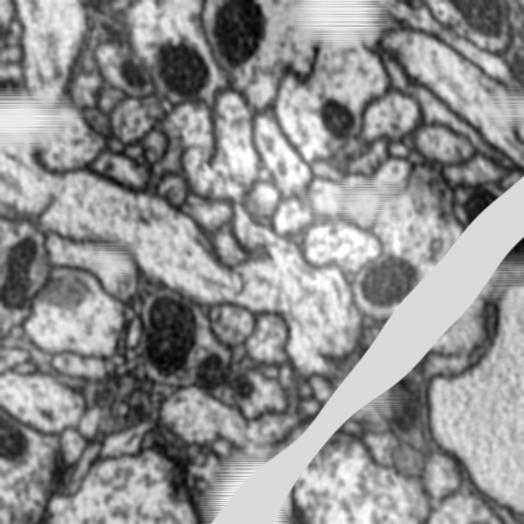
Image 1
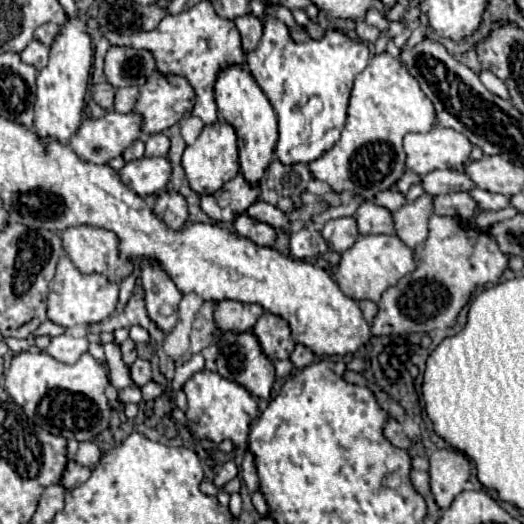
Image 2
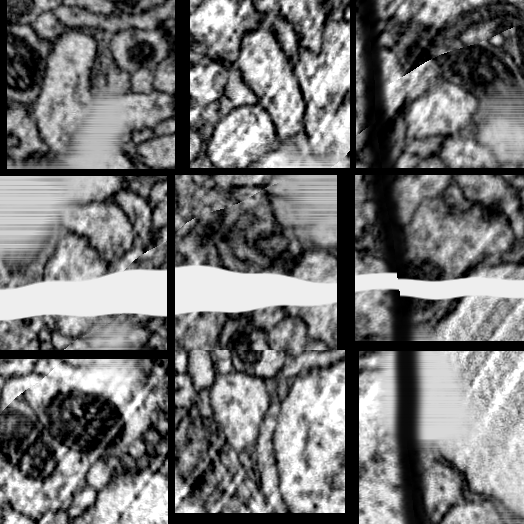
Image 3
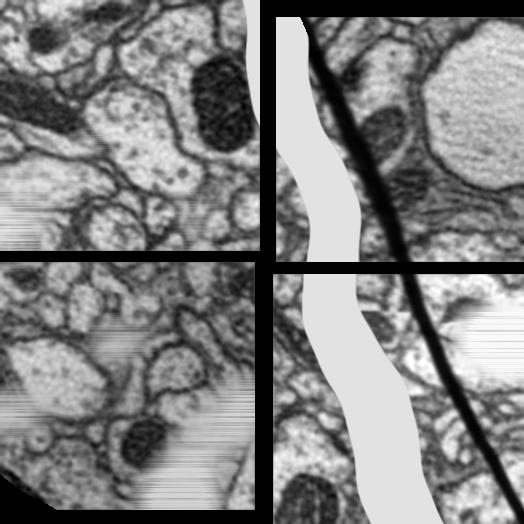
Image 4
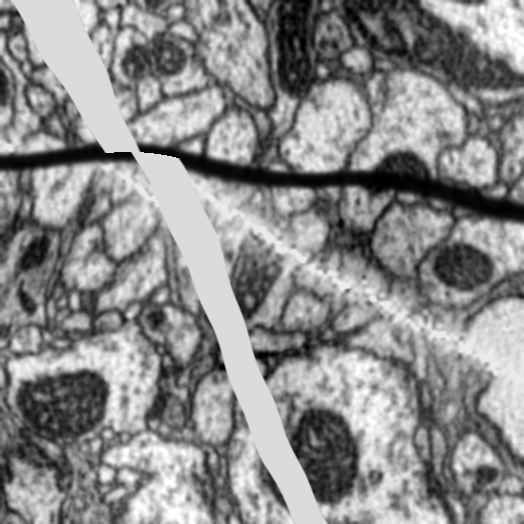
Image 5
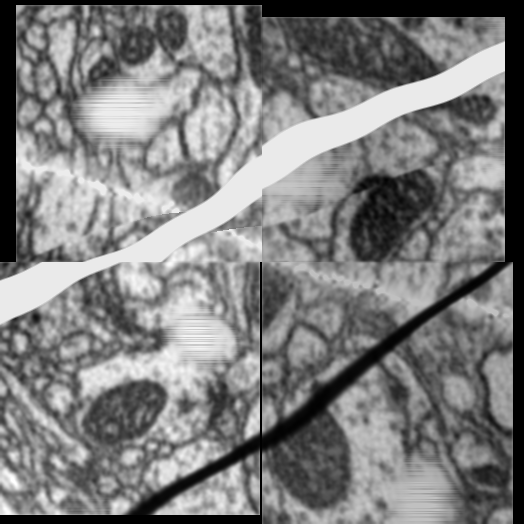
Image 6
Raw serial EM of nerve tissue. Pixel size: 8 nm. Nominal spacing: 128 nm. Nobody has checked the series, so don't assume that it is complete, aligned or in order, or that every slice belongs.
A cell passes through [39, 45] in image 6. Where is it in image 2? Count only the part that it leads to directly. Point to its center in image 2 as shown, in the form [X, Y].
[36, 54]

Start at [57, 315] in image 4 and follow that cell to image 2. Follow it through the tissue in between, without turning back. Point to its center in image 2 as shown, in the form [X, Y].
[104, 94]

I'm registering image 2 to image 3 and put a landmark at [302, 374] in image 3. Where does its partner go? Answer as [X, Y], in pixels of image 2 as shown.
[284, 376]

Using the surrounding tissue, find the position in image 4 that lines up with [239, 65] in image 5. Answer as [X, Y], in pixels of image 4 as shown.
[53, 185]

